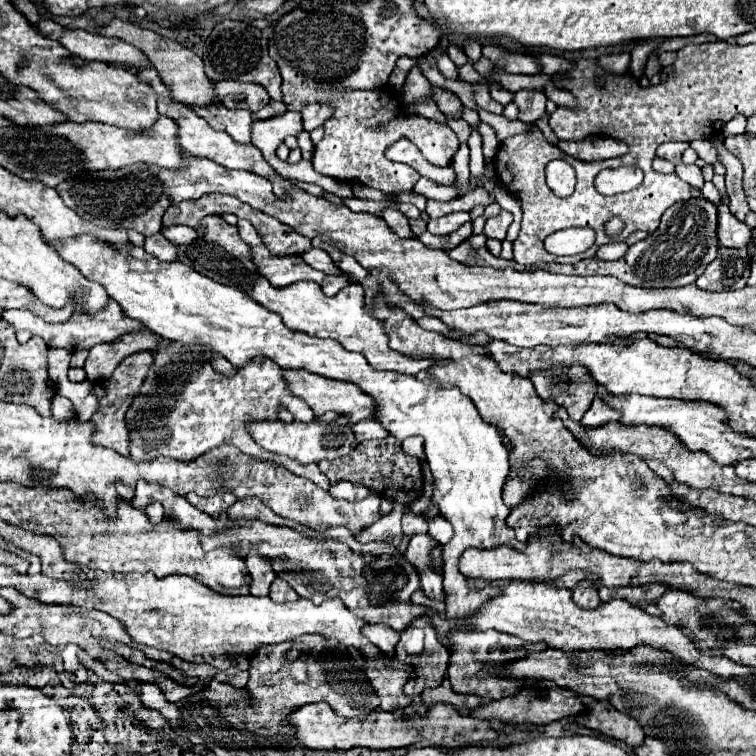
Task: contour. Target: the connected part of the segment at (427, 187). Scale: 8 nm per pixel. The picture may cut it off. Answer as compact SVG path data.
M420 178L418 184L414 186L414 192L426 196L428 200L440 200L440 202L448 202L452 198L458 198L460 194L460 186L458 186L458 180L454 180L454 184L450 186L444 186L444 184L438 184L438 182L432 182L428 178Z

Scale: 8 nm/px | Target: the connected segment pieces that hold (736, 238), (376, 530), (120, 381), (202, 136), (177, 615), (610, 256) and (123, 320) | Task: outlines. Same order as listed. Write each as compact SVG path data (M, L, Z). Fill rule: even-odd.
M724 202L718 204L718 242L728 248L746 248L750 242L750 228L734 218Z
M394 504L394 510L388 514L388 516L382 516L378 522L374 522L372 526L364 528L362 532L356 534L356 540L366 544L366 542L372 542L372 540L386 540L386 538L392 538L392 536L398 536L402 538L402 526L400 526L400 520L402 520L402 512L404 512L406 506L402 504Z
M150 352L132 354L132 356L128 356L128 358L124 358L120 362L120 366L114 370L114 374L108 380L102 380L102 382L94 384L92 390L94 390L96 398L98 398L98 410L90 418L90 422L96 428L96 432L92 436L94 444L110 448L110 450L114 450L114 452L118 452L122 456L128 456L128 428L126 428L126 422L124 422L124 414L126 414L132 398L140 390L140 386L144 382L144 376L146 376L150 366L152 366Z
M146 66L146 68L140 68L140 72L138 72L136 76L138 76L138 80L142 80L144 84L150 84L150 86L154 88L154 92L156 92L156 96L158 96L158 112L164 114L164 116L170 116L170 118L178 124L178 140L180 140L180 146L186 148L192 156L208 158L208 160L212 160L212 162L216 162L216 164L220 164L220 166L224 166L224 168L230 168L230 170L248 170L248 172L254 172L254 174L258 174L258 176L266 176L266 178L272 182L272 186L274 186L274 194L280 196L280 198L284 196L286 188L294 186L292 182L282 180L282 178L274 172L274 168L264 160L264 156L262 156L262 152L258 152L258 148L254 148L252 144L238 144L238 142L232 140L226 132L218 132L218 130L210 128L208 122L206 122L204 118L196 116L190 106L176 102L176 100L170 96L168 86L162 84L162 80L158 78L158 72L156 72L152 66L150 66L150 68L148 68L148 66Z
M32 558L30 570L22 576L20 592L44 604L72 604L88 610L102 610L122 620L128 634L136 642L166 650L186 662L212 664L218 670L232 668L234 656L240 652L252 656L260 646L280 644L302 634L336 638L344 646L358 648L368 660L390 660L374 644L370 644L366 636L362 636L360 630L366 622L348 610L338 598L326 600L320 606L304 598L278 604L268 596L224 596L190 576L156 578L154 574L112 574L88 568L84 572L92 582L90 588L44 576L40 570L40 560Z
M610 242L610 244L600 246L596 256L602 260L616 260L616 258L622 258L626 254L626 250L628 250L626 242Z
M110 300L110 304L106 304L106 308L102 312L98 312L98 316L86 316L84 312L74 312L70 316L70 320L62 322L62 324L48 324L44 322L42 318L34 316L32 312L28 310L4 310L2 312L2 318L8 320L16 332L18 330L30 330L34 336L40 336L46 340L46 344L50 348L64 348L64 350L80 350L80 348L86 348L90 350L94 344L104 344L104 342L114 342L118 338L122 338L124 334L130 334L130 332L142 332L146 330L144 324L138 324L136 320L130 320L118 306L118 302Z

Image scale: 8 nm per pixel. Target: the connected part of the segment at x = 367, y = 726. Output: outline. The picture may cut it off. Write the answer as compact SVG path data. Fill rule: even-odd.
M318 702L318 704L308 704L308 706L302 706L298 708L296 712L290 714L290 724L294 726L296 734L294 738L300 740L306 748L312 748L312 750L350 750L350 748L370 748L370 750L390 750L390 748L408 748L408 746L422 746L422 744L438 744L438 746L446 746L446 736L454 738L454 736L464 736L466 742L490 742L488 738L494 734L496 738L496 730L490 726L490 722L486 720L476 720L472 716L460 716L456 710L448 708L448 706L442 706L442 704L436 704L430 708L428 716L422 716L422 718L396 718L392 712L382 712L382 710L376 710L372 712L366 720L358 720L358 718L340 718L336 716L330 706L326 702Z

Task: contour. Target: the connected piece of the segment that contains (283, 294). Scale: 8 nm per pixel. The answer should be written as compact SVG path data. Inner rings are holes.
M258 278L252 288L248 290L248 296L268 308L270 312L276 312L282 322L296 332L306 332L316 338L332 338L338 340L346 350L360 352L368 364L376 370L394 370L402 374L418 374L422 370L428 370L432 364L438 364L434 358L410 358L400 352L394 352L388 346L388 336L384 334L384 324L370 314L364 312L364 288L356 282L350 282L346 288L342 288L336 296L328 298L320 284L314 282L296 282L286 288L274 288L266 278Z

